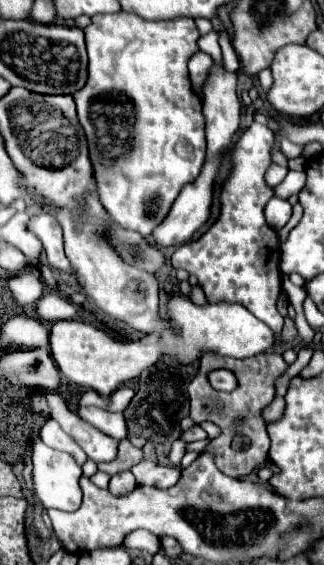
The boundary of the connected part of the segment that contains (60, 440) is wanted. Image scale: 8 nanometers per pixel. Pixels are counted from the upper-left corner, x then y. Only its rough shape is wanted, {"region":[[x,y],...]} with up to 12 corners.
{"region":[[56,420],[44,422],[42,440],[82,466],[86,454]]}

